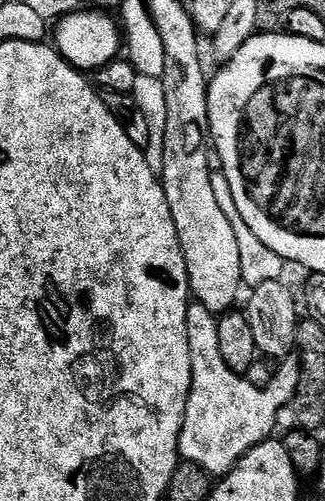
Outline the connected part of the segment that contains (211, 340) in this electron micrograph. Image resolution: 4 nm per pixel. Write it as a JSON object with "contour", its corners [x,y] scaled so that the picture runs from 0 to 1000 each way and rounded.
{"contour":[[[600,603],[582,605],[578,633],[572,635],[572,667],[585,675],[585,723],[591,725],[591,768],[585,770],[585,786],[578,788],[578,800],[572,802],[572,834],[566,836],[566,848],[560,850],[560,866],[554,868],[554,908],[566,914],[600,914],[597,922],[609,928],[625,942],[640,944],[652,954],[686,954],[726,932],[729,922],[745,916],[757,904],[775,894],[794,892],[797,886],[809,886],[815,878],[828,876],[840,868],[837,862],[849,854],[849,836],[862,830],[862,820],[883,816],[905,794],[905,786],[914,784],[917,764],[926,752],[926,727],[923,713],[914,705],[898,705],[880,713],[871,713],[852,735],[840,741],[840,750],[812,774],[788,774],[772,762],[754,754],[742,745],[708,739],[708,731],[695,731],[695,715],[683,715],[683,699],[671,691],[671,631],[668,625],[634,619],[634,611],[606,607]]]}

